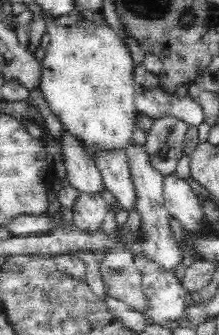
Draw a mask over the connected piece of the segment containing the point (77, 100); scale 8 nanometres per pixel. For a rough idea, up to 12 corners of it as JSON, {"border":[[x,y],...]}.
{"border":[[107,25],[49,26],[40,90],[91,156],[136,129],[134,63]]}

